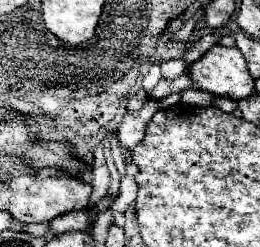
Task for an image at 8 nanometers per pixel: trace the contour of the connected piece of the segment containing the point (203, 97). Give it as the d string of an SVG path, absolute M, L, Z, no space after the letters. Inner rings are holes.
M185 90L183 94L181 94L181 100L183 102L187 102L187 104L195 104L195 106L213 106L213 100L215 100L215 96L209 92L203 92L197 90L197 92L189 92L189 90Z

